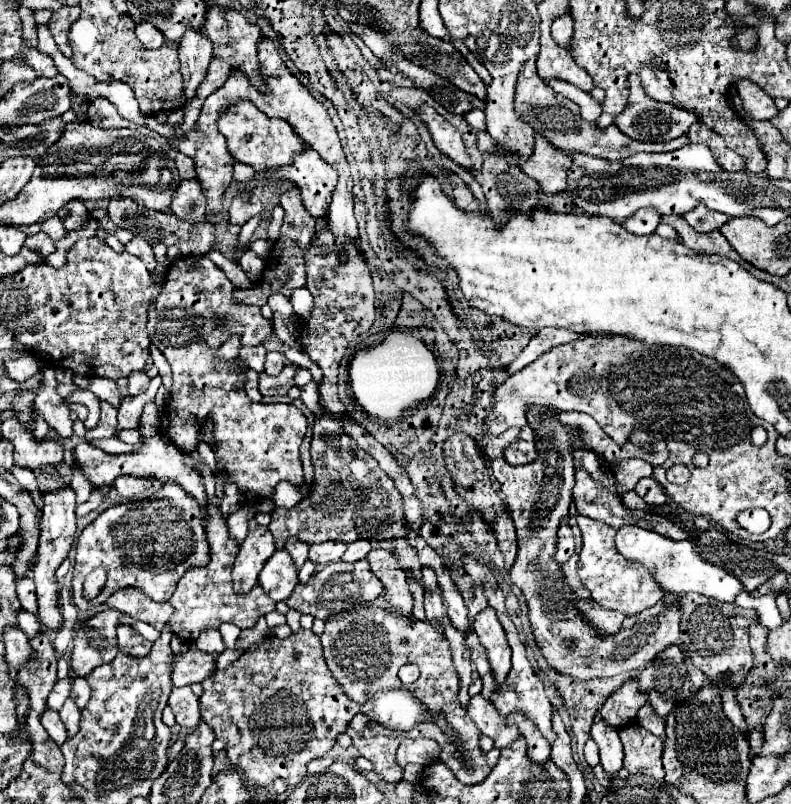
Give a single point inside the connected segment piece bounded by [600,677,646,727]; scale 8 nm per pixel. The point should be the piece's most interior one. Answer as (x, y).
(624, 702)

